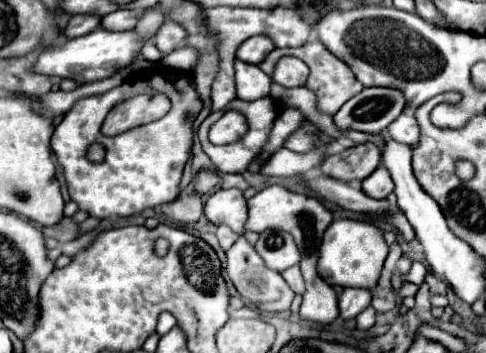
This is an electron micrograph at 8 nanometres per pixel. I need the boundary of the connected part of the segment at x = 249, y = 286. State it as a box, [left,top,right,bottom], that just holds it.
[227,236,295,312]

